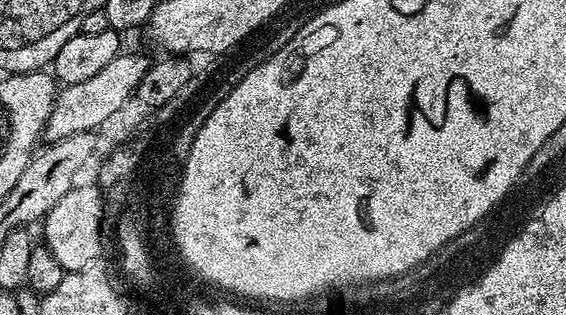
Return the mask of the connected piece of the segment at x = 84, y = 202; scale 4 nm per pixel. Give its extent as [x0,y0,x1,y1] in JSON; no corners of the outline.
[42,183,105,272]

